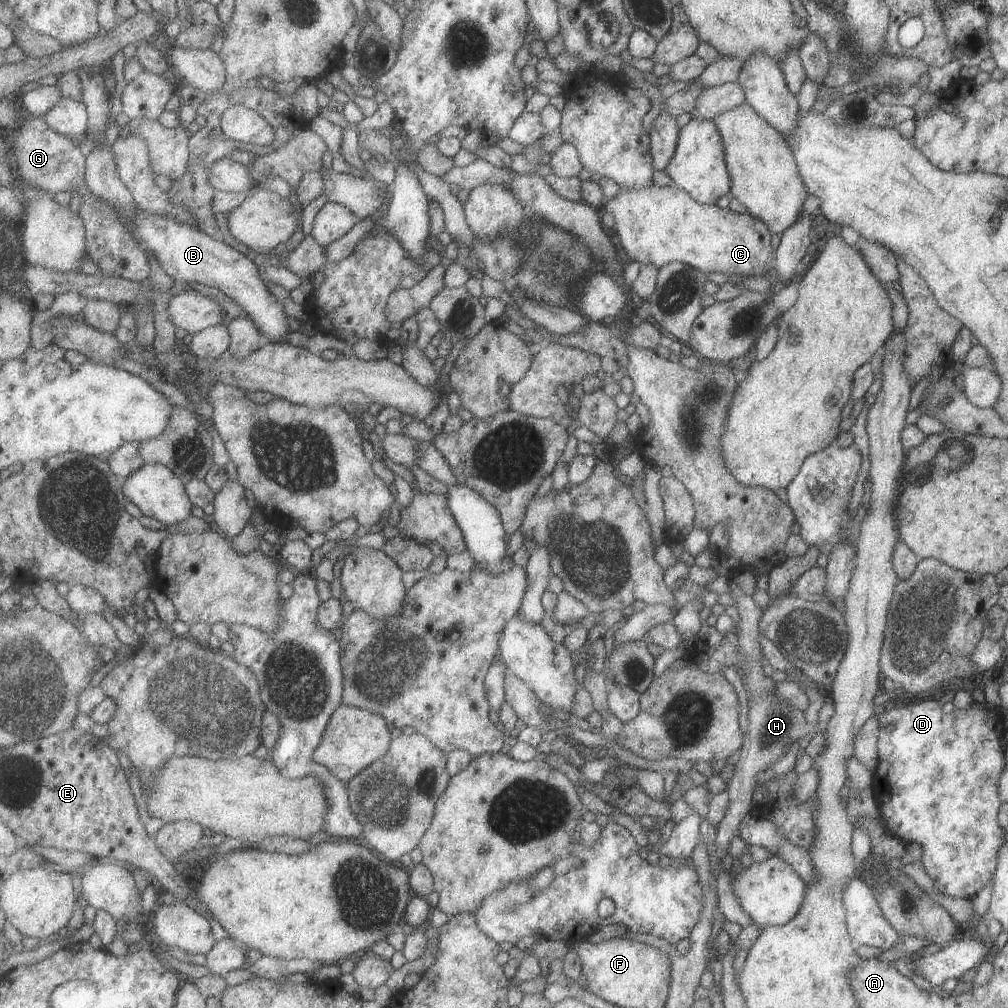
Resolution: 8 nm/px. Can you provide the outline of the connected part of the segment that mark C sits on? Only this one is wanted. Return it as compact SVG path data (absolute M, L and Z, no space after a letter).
M656 184L638 190L620 187L615 197L606 198L602 210L614 216L614 231L632 261L658 268L678 261L707 274L771 277L768 261L773 253L772 232L748 212L736 214L729 207L703 205L679 186Z

